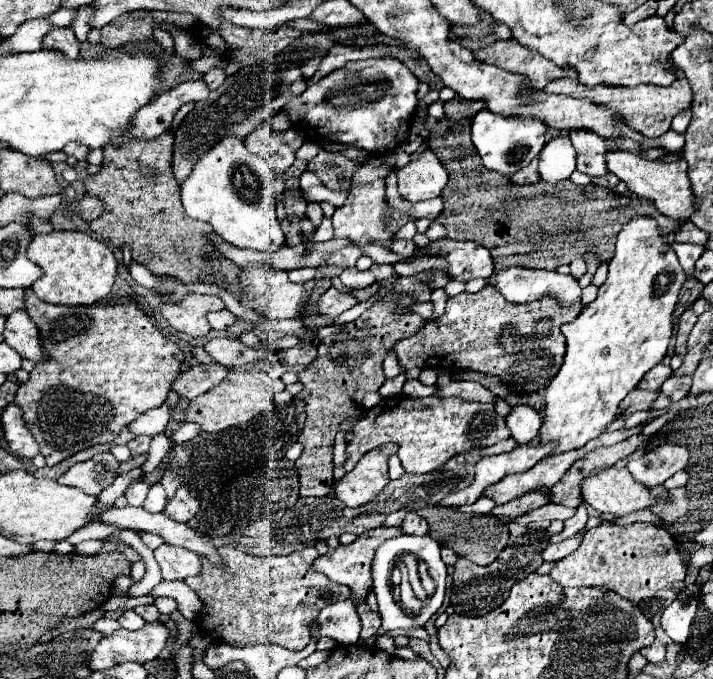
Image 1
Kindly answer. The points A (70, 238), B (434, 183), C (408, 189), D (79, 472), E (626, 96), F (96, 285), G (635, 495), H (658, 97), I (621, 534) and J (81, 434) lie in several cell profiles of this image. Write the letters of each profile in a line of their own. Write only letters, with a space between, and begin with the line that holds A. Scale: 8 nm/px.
A F
B C
D
E H
G
I
J

